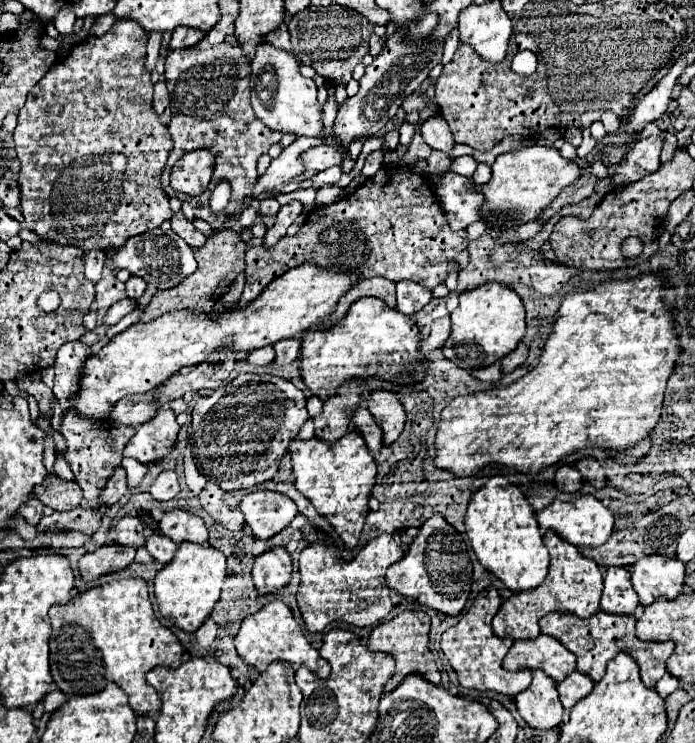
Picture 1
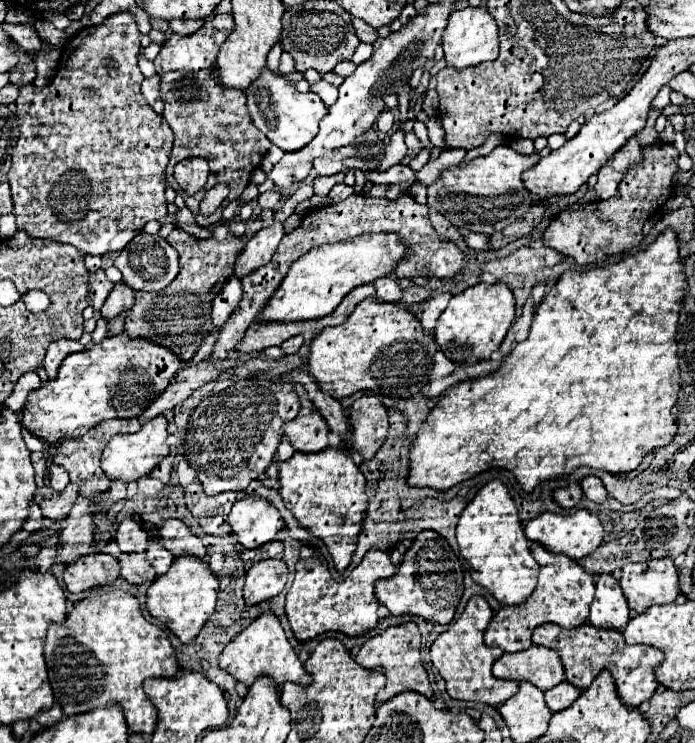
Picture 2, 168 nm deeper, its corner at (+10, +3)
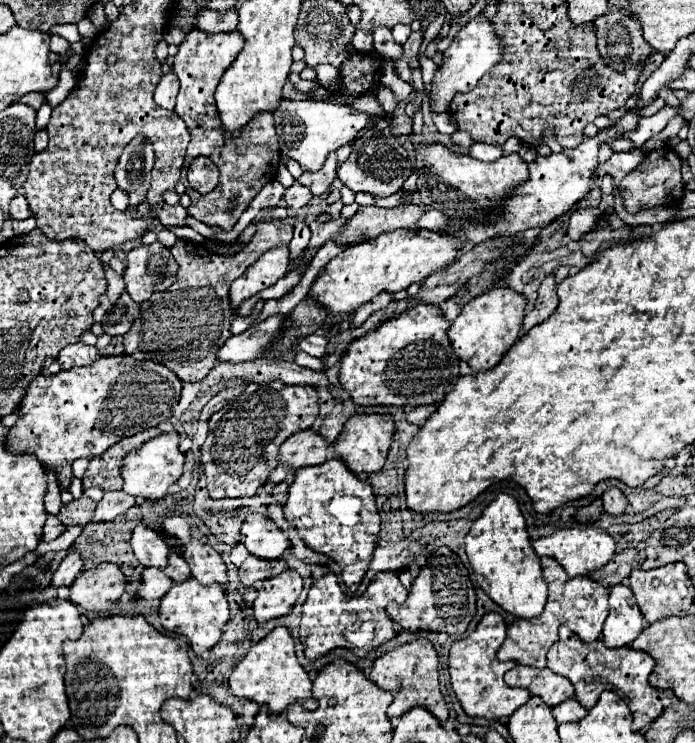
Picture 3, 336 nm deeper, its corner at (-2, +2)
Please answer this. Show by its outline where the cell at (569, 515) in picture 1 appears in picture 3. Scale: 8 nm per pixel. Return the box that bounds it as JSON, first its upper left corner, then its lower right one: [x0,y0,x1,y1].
[532,526,616,576]

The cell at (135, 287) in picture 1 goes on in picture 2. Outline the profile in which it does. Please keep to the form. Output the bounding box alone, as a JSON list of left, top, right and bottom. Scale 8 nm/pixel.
[100,283,134,321]

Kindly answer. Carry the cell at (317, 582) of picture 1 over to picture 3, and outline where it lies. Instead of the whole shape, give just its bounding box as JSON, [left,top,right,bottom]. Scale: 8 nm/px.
[300,572,408,660]

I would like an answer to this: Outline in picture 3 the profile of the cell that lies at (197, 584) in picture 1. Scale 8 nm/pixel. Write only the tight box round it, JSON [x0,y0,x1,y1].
[160,578,228,656]

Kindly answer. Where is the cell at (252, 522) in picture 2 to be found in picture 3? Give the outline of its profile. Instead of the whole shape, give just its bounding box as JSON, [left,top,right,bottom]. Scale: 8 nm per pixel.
[240,512,290,560]

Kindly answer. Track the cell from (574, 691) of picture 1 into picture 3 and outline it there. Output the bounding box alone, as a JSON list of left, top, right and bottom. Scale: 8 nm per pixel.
[552,698,588,724]

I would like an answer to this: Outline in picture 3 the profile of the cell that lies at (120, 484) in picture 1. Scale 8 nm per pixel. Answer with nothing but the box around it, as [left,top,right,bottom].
[52,552,84,588]

